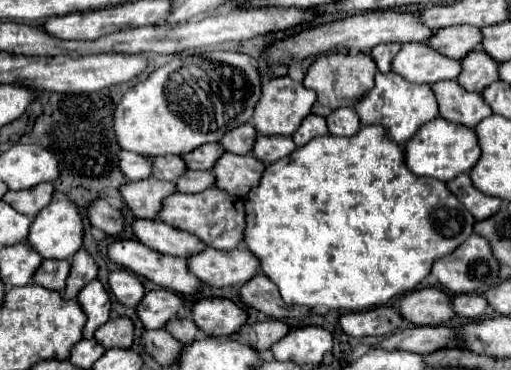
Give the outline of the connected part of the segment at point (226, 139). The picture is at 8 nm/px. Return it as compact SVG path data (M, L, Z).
M247 123L245 127L237 127L225 133L221 145L225 147L225 151L231 151L235 155L247 155L255 145L255 137L257 137L257 129L251 123Z

